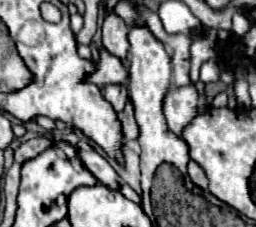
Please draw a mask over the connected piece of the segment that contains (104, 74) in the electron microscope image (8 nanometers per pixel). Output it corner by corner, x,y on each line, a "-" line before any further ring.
100,48
100,60
96,62
94,72
86,74
86,82
92,82
96,86
106,86
106,84
122,84
128,78
126,66
116,58
114,54
108,54
108,50

